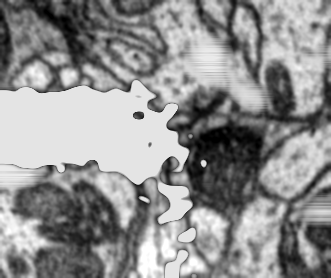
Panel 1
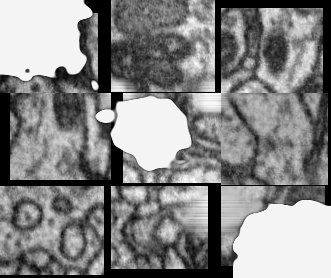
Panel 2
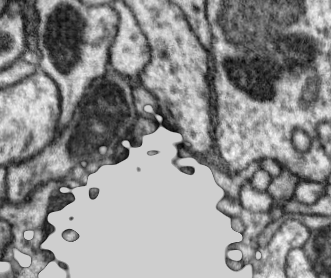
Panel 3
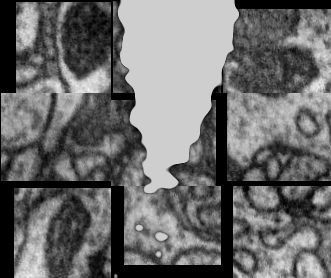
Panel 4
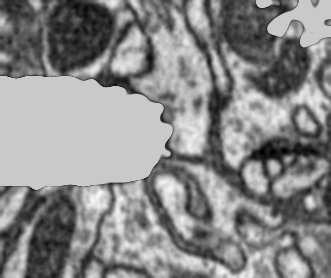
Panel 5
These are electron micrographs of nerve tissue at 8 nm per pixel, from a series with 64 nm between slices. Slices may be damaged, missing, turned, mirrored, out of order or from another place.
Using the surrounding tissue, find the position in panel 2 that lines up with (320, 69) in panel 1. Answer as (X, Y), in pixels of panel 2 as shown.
(26, 111)

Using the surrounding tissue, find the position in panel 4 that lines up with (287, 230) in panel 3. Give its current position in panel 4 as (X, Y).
(299, 234)

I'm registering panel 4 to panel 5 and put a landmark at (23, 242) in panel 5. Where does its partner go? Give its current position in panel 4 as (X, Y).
(37, 246)

